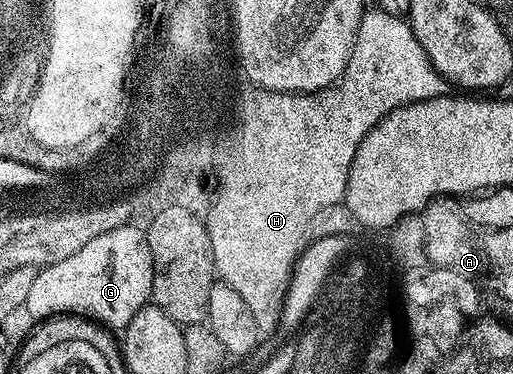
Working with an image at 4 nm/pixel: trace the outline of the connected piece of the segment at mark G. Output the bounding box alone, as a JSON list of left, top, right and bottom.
[26,229,149,329]

